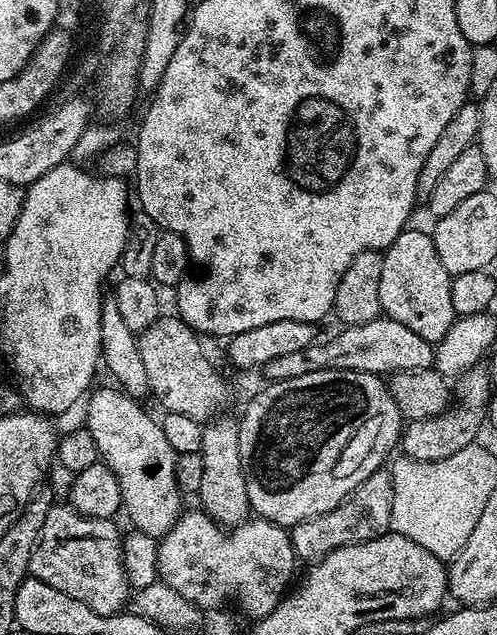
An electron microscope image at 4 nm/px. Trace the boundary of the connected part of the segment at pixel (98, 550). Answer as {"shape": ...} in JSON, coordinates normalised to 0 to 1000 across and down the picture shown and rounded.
{"shape":[[[107,795],[93,808],[93,820],[85,827],[80,843],[64,866],[56,885],[62,910],[93,915],[93,921],[109,921],[125,934],[149,940],[149,946],[165,946],[189,959],[199,969],[237,969],[256,957],[262,942],[256,899],[249,894],[249,850],[245,836],[231,830],[225,817],[191,817],[157,808],[141,795]]]}

